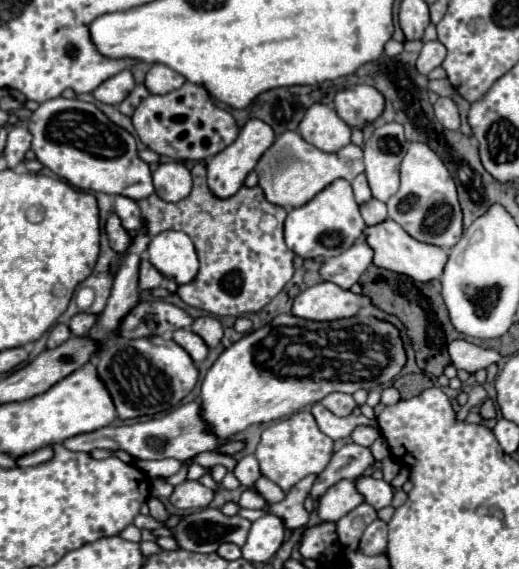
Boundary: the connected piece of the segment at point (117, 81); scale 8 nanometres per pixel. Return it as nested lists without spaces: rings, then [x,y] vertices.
[[[126,68],[126,70],[118,72],[116,76],[108,78],[106,82],[102,82],[92,94],[94,94],[94,98],[100,100],[100,102],[116,106],[116,104],[120,104],[120,102],[132,92],[134,86],[136,86],[136,84],[134,84],[132,72]]]

